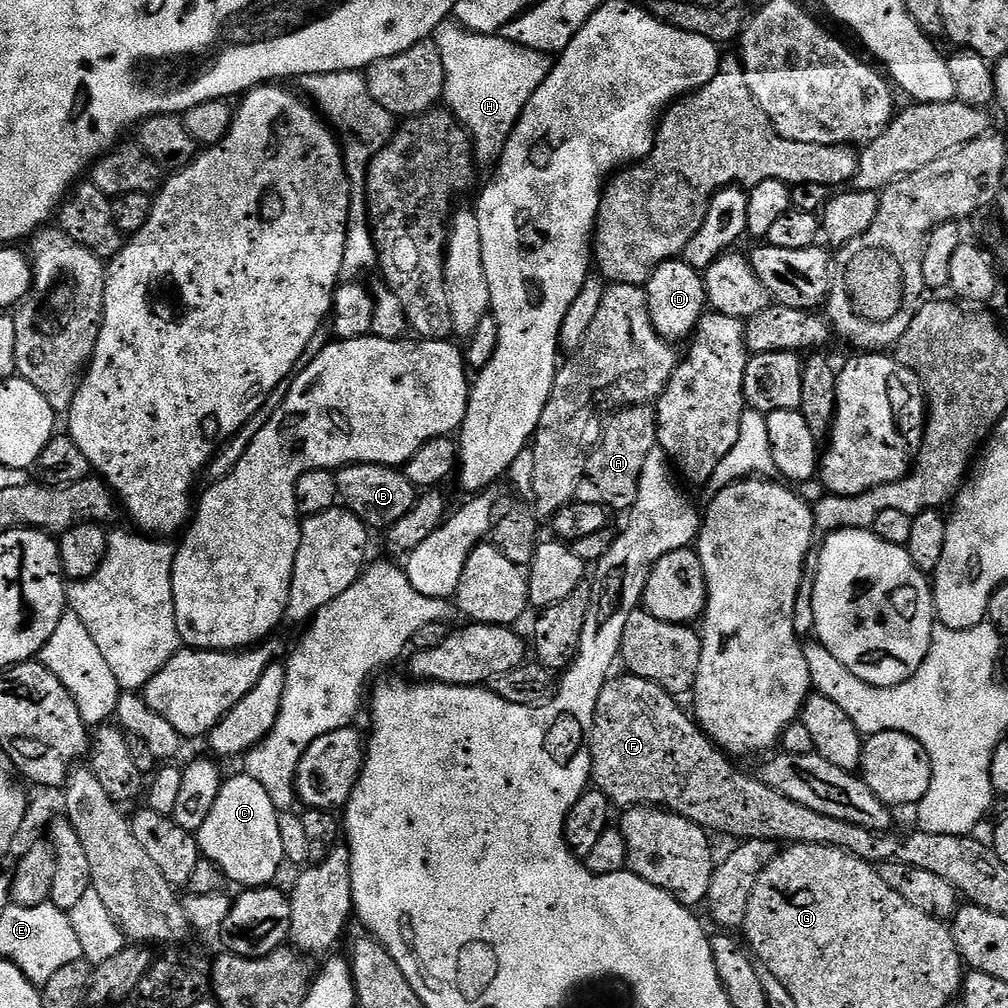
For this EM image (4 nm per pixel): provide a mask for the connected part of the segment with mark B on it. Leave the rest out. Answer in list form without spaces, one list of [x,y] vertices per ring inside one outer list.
[[[345,464],[336,472],[339,503],[352,511],[369,529],[387,530],[415,506],[418,490],[399,467],[387,464]]]

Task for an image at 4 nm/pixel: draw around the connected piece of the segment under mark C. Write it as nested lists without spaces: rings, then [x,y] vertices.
[[[239,774],[240,776],[236,776],[233,780],[225,779],[223,783],[220,785],[220,793],[218,794],[218,798],[214,802],[214,810],[210,810],[209,816],[206,818],[206,822],[202,822],[202,826],[200,827],[198,833],[198,843],[200,846],[200,851],[202,853],[203,859],[205,860],[213,860],[221,870],[223,870],[225,877],[229,881],[232,880],[236,884],[241,884],[239,887],[241,889],[247,890],[250,888],[262,888],[273,883],[272,880],[276,875],[280,872],[280,867],[285,867],[286,861],[284,858],[284,851],[282,850],[282,838],[278,838],[278,818],[280,817],[280,813],[277,812],[276,807],[274,806],[274,802],[270,802],[270,794],[266,794],[266,790],[263,786],[258,782],[254,782],[254,778],[250,778],[247,774]]]

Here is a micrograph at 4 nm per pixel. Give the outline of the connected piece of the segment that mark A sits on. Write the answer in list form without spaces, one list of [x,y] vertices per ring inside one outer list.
[[[633,404],[631,408],[619,409],[607,423],[603,425],[598,443],[587,453],[586,479],[598,486],[603,503],[613,513],[624,514],[634,506],[638,498],[638,482],[642,478],[646,457],[650,450],[658,447],[656,409],[647,404]]]

